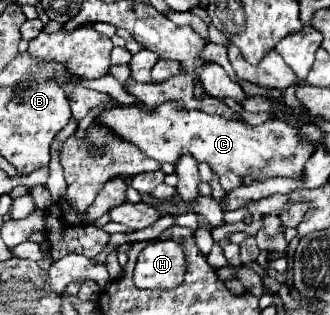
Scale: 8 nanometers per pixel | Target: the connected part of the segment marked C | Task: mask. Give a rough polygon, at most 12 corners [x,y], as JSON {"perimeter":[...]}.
{"perimeter":[[176,101],[96,123],[172,163],[300,179],[314,149],[282,119],[250,125]]}

